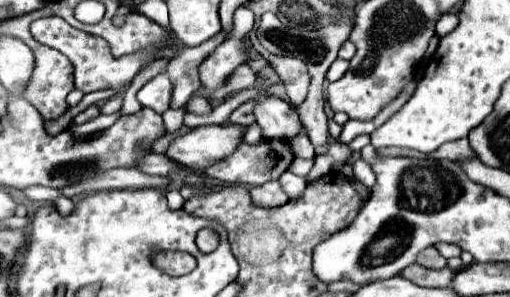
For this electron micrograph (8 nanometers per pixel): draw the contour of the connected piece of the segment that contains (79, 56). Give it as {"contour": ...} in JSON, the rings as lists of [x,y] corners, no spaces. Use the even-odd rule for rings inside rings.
{"contour":[[[51,16],[51,18],[41,18],[35,20],[31,24],[31,36],[43,45],[51,46],[67,56],[73,64],[73,78],[75,78],[75,88],[81,92],[95,92],[95,90],[105,90],[105,88],[125,88],[131,84],[131,80],[151,62],[157,60],[157,52],[159,50],[177,50],[173,40],[167,38],[167,42],[163,46],[149,46],[145,50],[139,50],[137,54],[127,54],[121,58],[113,58],[109,44],[99,38],[99,36],[91,36],[87,32],[81,32],[73,26],[69,26],[63,18],[59,16]]]}

